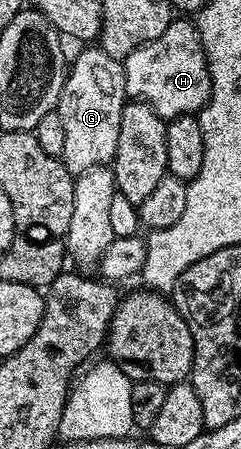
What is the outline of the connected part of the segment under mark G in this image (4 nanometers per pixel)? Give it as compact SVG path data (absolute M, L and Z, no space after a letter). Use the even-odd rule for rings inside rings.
M99 48L81 50L84 51L73 62L71 59L70 69L67 71L64 87L60 93L60 103L57 104L54 111L62 120L62 129L66 136L66 148L62 155L62 161L73 176L95 166L108 166L115 160L118 152L118 128L122 125L122 108L128 98L123 61L110 56Z

